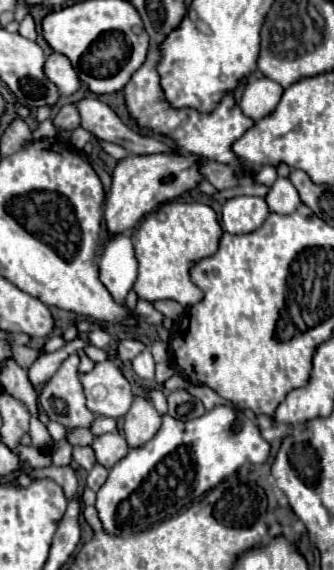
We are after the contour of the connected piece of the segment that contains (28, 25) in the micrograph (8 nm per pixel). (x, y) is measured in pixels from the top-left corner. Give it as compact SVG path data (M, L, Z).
M27 16L27 18L21 22L21 26L19 26L19 34L21 34L21 36L25 36L25 38L29 38L29 40L35 40L35 38L37 38L35 22L33 22L33 18L31 18L31 16Z

